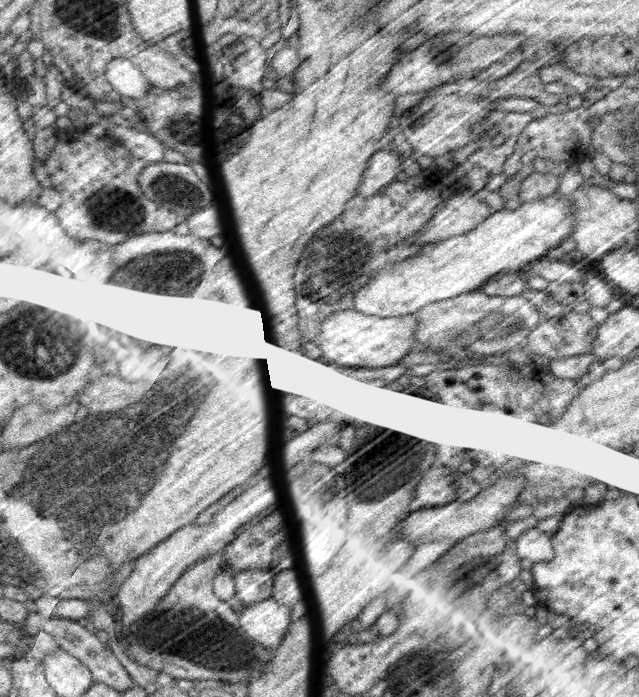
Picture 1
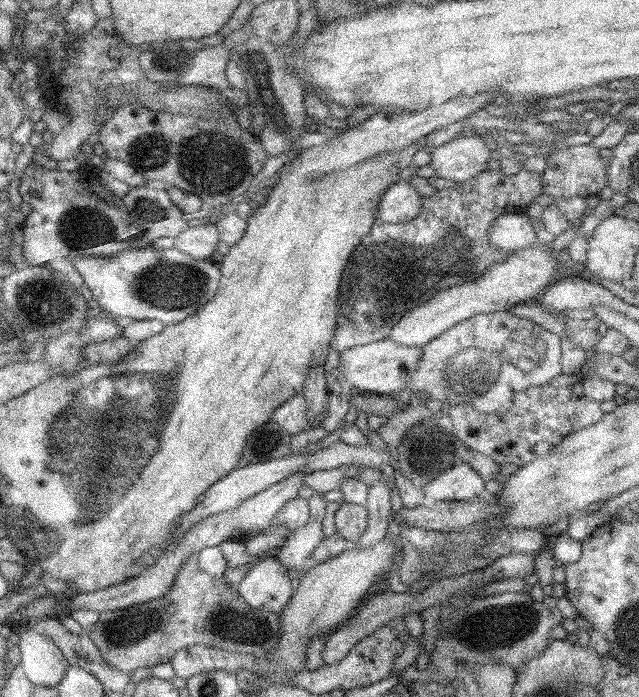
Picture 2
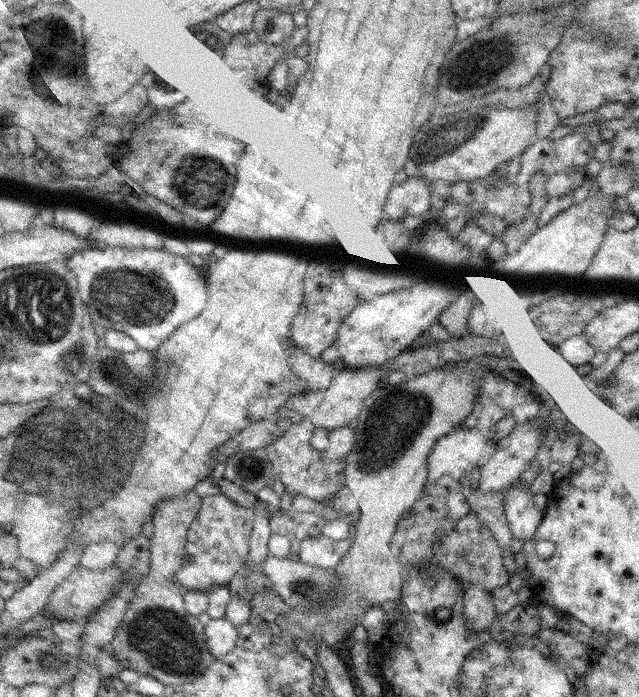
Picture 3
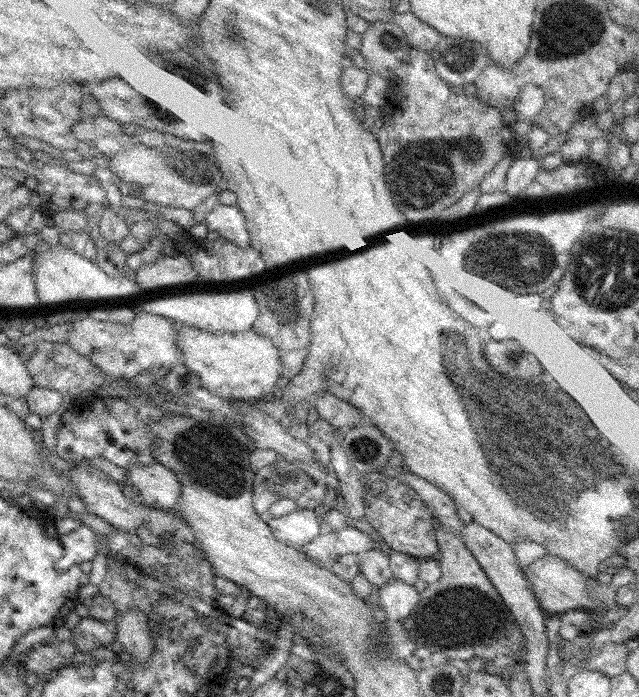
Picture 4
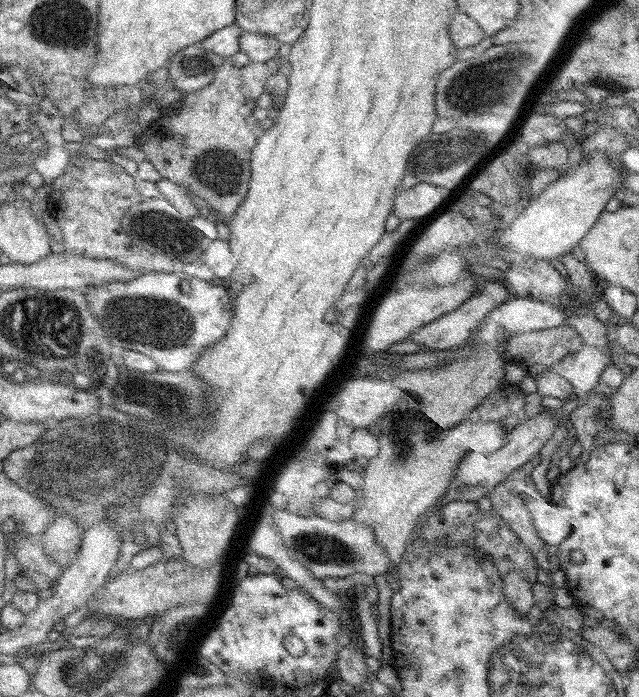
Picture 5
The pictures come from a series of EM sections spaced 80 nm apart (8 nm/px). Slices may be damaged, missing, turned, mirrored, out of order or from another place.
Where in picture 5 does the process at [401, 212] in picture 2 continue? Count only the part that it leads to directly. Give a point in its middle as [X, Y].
[421, 200]

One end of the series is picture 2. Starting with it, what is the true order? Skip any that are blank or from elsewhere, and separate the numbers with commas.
2, 1, 4, 3, 5

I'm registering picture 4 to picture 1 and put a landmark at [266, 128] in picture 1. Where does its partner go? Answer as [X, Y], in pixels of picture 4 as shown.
[364, 168]

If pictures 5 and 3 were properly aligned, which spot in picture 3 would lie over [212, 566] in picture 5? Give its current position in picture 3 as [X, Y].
[173, 557]

